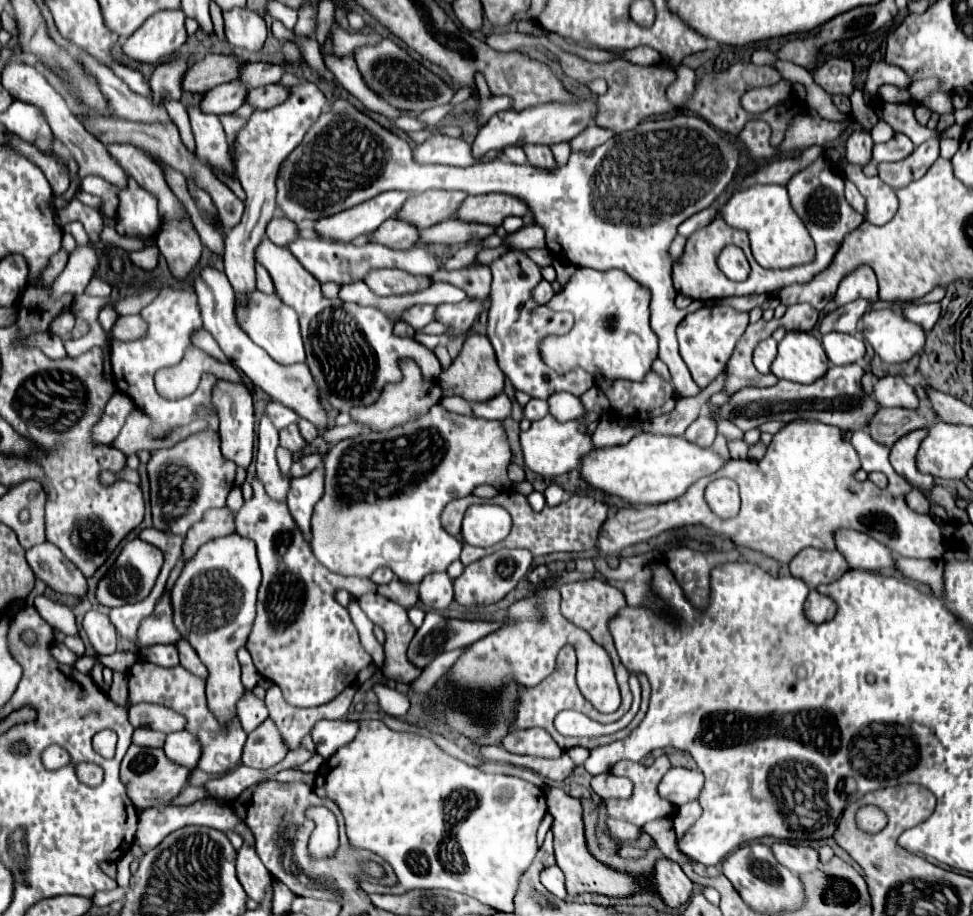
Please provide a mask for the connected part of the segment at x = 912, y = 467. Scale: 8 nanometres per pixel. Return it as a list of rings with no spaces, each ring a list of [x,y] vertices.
[[[920,429],[908,433],[898,443],[894,443],[890,451],[890,463],[894,471],[902,475],[914,489],[918,489],[922,495],[928,495],[934,489],[934,477],[922,475],[916,467],[916,453],[924,437],[926,437],[926,429]]]

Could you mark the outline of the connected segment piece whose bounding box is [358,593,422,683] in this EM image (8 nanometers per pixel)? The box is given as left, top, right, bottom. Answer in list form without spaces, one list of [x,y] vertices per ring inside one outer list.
[[[378,593],[362,595],[362,597],[358,599],[358,603],[360,603],[362,611],[366,613],[366,617],[368,617],[374,625],[382,627],[384,633],[386,633],[386,643],[384,643],[386,663],[384,663],[384,669],[382,669],[382,671],[384,671],[388,677],[396,679],[398,683],[408,683],[408,681],[418,679],[418,675],[422,673],[422,669],[418,669],[418,667],[406,657],[406,649],[408,649],[408,645],[410,645],[410,641],[412,641],[412,637],[414,637],[414,625],[408,621],[406,609],[404,609],[402,605],[390,601],[390,599],[386,599],[386,597],[382,597],[382,595],[378,595]]]

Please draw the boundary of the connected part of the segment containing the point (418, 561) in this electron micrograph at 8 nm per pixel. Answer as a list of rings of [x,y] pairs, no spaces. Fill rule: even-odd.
[[[434,407],[424,413],[422,417],[416,417],[414,421],[408,421],[406,425],[398,425],[398,429],[388,429],[388,431],[364,431],[356,437],[344,439],[340,443],[336,443],[332,447],[332,451],[328,449],[328,453],[324,455],[324,495],[322,499],[316,503],[316,511],[312,515],[312,539],[310,539],[310,547],[314,557],[326,565],[326,569],[344,575],[344,577],[370,577],[376,569],[380,567],[388,567],[394,571],[394,575],[400,581],[418,585],[428,573],[434,571],[446,571],[448,565],[452,563],[450,557],[460,559],[460,551],[462,551],[462,543],[456,541],[450,533],[446,533],[446,529],[442,529],[440,525],[440,515],[442,509],[458,497],[466,497],[474,491],[474,487],[478,485],[492,485],[496,489],[510,489],[512,481],[506,477],[506,467],[510,463],[510,445],[504,433],[504,427],[500,421],[444,421],[444,419],[434,419]]]

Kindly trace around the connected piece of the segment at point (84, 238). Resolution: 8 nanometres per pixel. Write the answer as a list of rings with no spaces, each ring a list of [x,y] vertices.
[[[68,223],[68,225],[64,225],[64,231],[70,233],[78,243],[88,243],[88,235],[86,235],[82,223]]]

